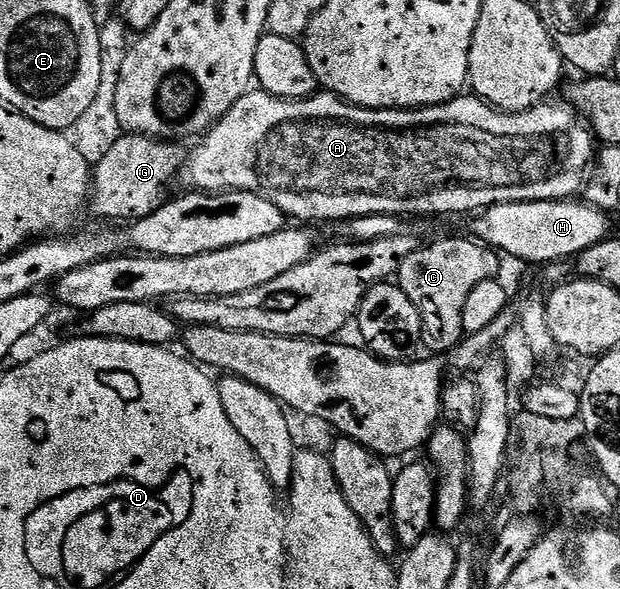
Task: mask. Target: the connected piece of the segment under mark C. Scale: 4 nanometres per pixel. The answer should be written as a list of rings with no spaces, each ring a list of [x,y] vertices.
[[[450,237],[447,241],[434,241],[431,245],[423,244],[408,259],[400,263],[396,274],[396,284],[412,299],[416,311],[420,311],[422,320],[422,343],[427,350],[431,349],[431,354],[442,355],[457,350],[464,340],[464,303],[468,300],[468,295],[472,295],[476,283],[495,280],[498,274],[499,254],[488,245],[483,245],[477,240],[469,239],[465,241],[462,237]]]

